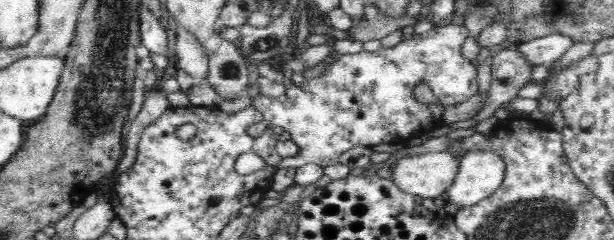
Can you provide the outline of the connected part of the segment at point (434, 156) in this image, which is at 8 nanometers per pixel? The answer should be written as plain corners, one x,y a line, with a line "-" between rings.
428,151
418,155
409,155
400,159
391,172
387,172
400,189
420,197
440,197
452,189
461,164
460,151

